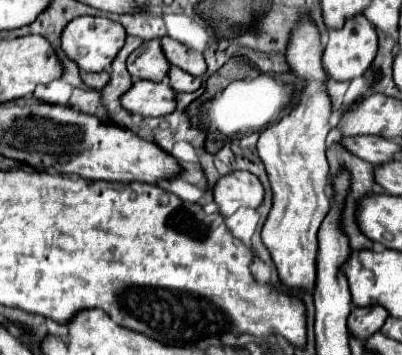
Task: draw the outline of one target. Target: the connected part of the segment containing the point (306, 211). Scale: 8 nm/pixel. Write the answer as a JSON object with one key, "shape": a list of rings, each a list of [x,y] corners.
{"shape":[[[303,18],[289,40],[287,62],[299,78],[307,82],[299,106],[295,106],[277,124],[261,132],[257,142],[259,156],[267,168],[273,188],[273,208],[263,226],[263,242],[277,266],[279,278],[287,288],[313,288],[317,280],[317,230],[329,212],[327,196],[329,164],[325,156],[325,138],[331,130],[331,100],[325,90],[325,70],[321,64],[323,40],[317,26]]]}

